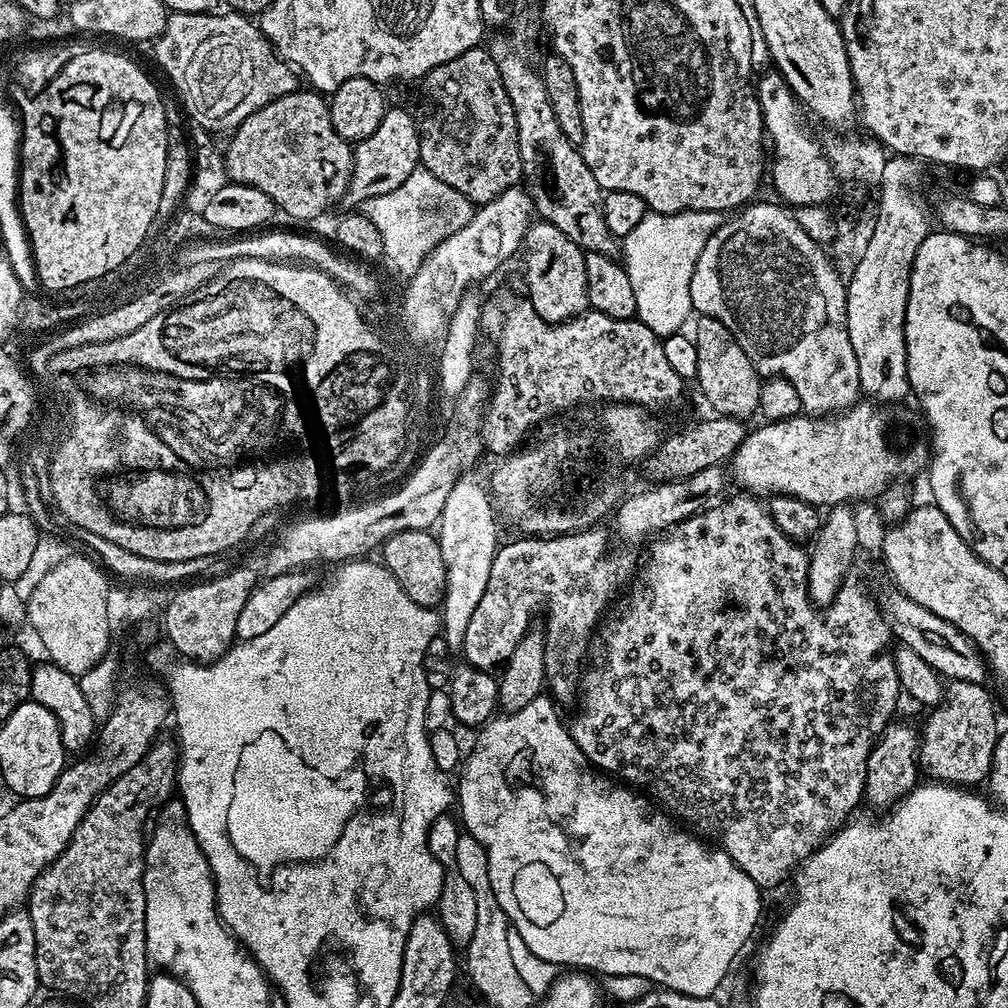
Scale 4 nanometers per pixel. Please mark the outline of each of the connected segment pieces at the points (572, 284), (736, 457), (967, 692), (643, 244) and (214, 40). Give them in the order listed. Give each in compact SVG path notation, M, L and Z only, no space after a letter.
M537 219L526 230L522 241L524 280L528 283L526 299L547 324L560 324L588 308L585 255L583 248L548 220Z
M857 402L850 408L845 408L839 414L829 414L826 416L813 416L801 414L799 416L791 416L788 420L774 420L771 422L761 423L761 428L756 428L745 435L744 441L740 443L736 452L730 459L730 476L736 479L737 489L743 490L748 494L755 494L757 497L764 498L769 494L779 494L782 496L796 496L799 500L804 500L808 504L817 506L835 506L837 504L848 504L852 500L868 500L871 498L879 498L890 486L897 482L908 482L911 476L916 476L925 471L930 463L930 448L927 443L924 444L920 440L912 440L909 444L891 444L892 435L896 432L896 416L891 407L877 406L872 402Z
M953 680L947 683L945 687L944 697L941 700L940 704L936 705L935 708L931 709L928 714L928 718L924 724L924 728L921 727L920 730L920 754L918 757L918 764L921 768L921 771L924 771L930 775L933 781L939 783L950 783L957 786L976 786L976 783L983 783L992 769L992 760L993 760L993 750L996 745L997 738L1000 733L1000 726L996 720L996 708L992 700L991 694L986 690L987 687L984 684L972 683L972 682L962 682L961 680Z
M694 210L662 214L649 211L642 218L642 222L638 222L638 226L634 226L634 230L630 230L630 234L623 237L622 263L628 272L630 286L634 286L635 319L650 326L650 330L654 330L656 336L663 338L674 335L685 327L683 324L687 322L688 315L693 315L694 309L690 302L690 278L694 274L698 254L702 254L706 242L712 236L712 231L719 228L721 223L722 216L718 212Z
M213 10L211 12L169 11L166 30L154 41L156 60L170 83L176 87L188 116L196 124L212 132L235 130L250 114L274 103L278 98L297 91L298 73L287 60L273 48L260 31L259 23L252 24L247 15L235 10Z

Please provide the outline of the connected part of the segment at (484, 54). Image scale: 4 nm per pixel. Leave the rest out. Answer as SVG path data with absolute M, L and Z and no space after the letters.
M487 47L450 58L424 75L419 84L420 113L414 117L420 135L420 164L430 174L476 206L490 202L521 179L522 165L514 158L509 141L504 141L504 128L514 124L512 103Z

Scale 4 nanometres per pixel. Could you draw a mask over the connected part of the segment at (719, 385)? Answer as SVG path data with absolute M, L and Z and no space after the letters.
M700 316L697 321L694 331L695 349L698 350L696 386L717 415L749 419L748 416L754 416L760 407L762 378L759 372L722 322L709 316Z

